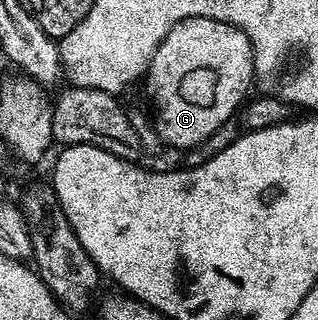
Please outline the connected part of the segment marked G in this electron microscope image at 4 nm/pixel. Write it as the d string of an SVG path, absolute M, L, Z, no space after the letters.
M206 17L187 19L166 33L150 61L147 79L156 110L154 124L162 143L169 148L197 147L241 110L244 94L254 83L252 46L246 33L234 25Z

